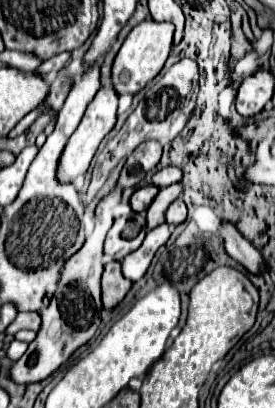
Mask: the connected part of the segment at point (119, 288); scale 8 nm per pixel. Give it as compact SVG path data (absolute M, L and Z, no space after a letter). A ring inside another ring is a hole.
M108 262L102 274L102 304L106 308L114 308L118 302L122 302L128 290L130 290L130 280L122 276L120 262Z

